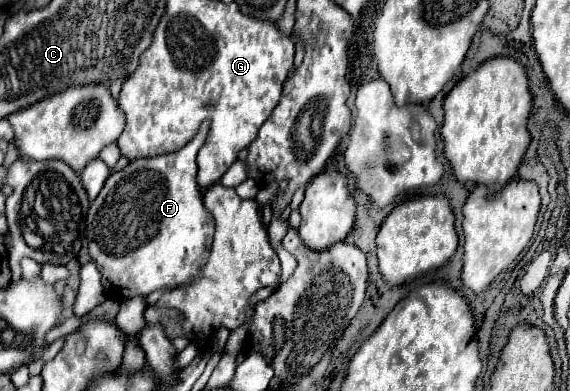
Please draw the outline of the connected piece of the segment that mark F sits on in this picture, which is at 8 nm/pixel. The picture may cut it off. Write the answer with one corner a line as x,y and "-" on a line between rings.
204,121
194,139
180,151
136,159
122,171
112,173
90,205
86,219
90,257
102,269
102,283
106,291
118,295
118,299
148,295
156,289
180,287
184,283
192,283
192,279
198,279
200,269
208,259
214,235
214,219
204,207
202,189
196,183
196,155
208,137
208,125
210,123

